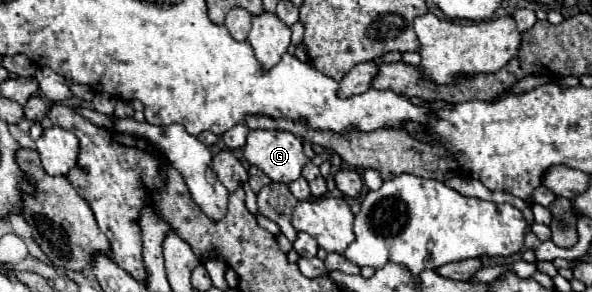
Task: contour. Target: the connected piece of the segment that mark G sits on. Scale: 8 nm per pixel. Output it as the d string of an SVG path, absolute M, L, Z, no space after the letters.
M251 130L247 136L247 144L243 148L243 156L249 164L263 170L273 182L281 184L297 180L301 176L301 168L305 166L305 162L309 162L309 158L303 154L301 140L295 134L283 130Z

